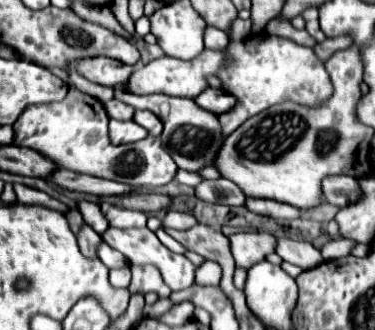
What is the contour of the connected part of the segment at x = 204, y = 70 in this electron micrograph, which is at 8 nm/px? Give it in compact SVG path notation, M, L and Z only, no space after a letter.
M205 49L199 57L195 57L191 61L181 61L181 59L165 55L161 59L155 59L151 63L147 63L147 65L137 65L135 71L131 73L129 81L125 83L125 89L129 93L135 93L135 95L165 93L165 95L173 95L173 97L195 99L207 87L205 77L215 75L221 69L223 59L225 59L225 51L211 51L211 49Z

